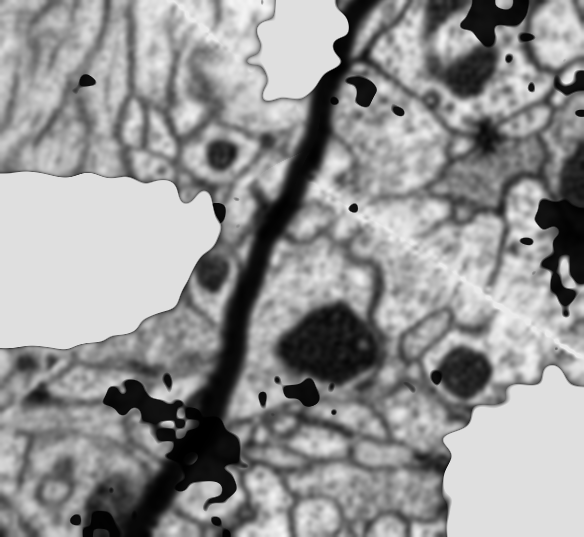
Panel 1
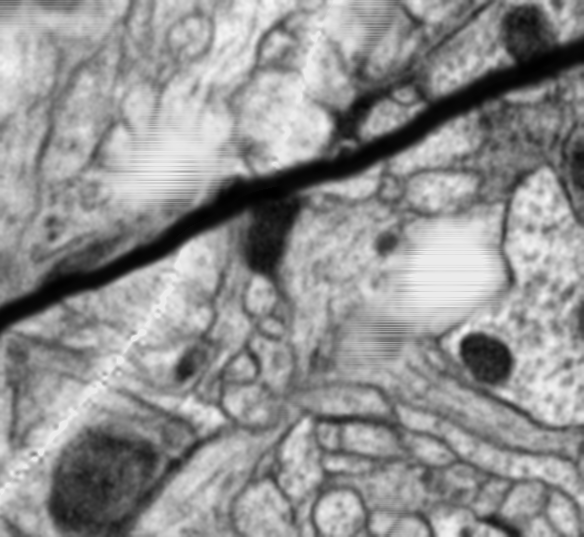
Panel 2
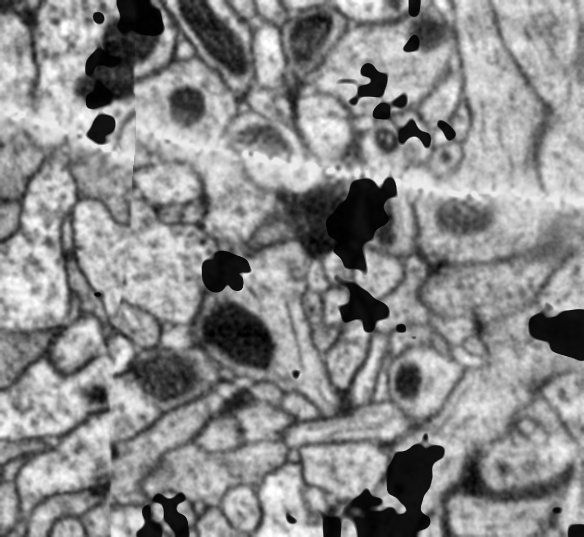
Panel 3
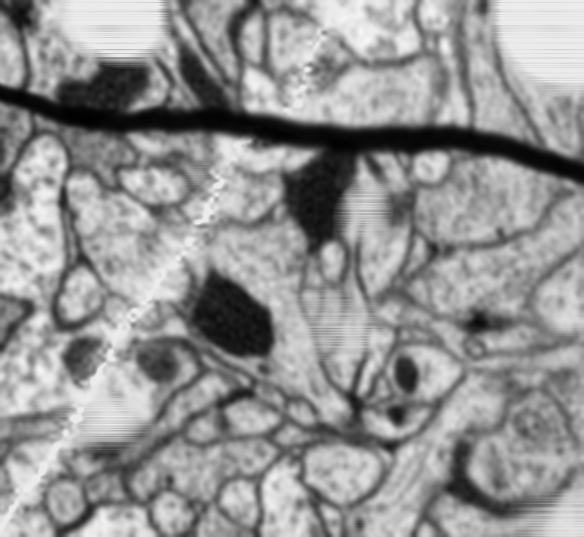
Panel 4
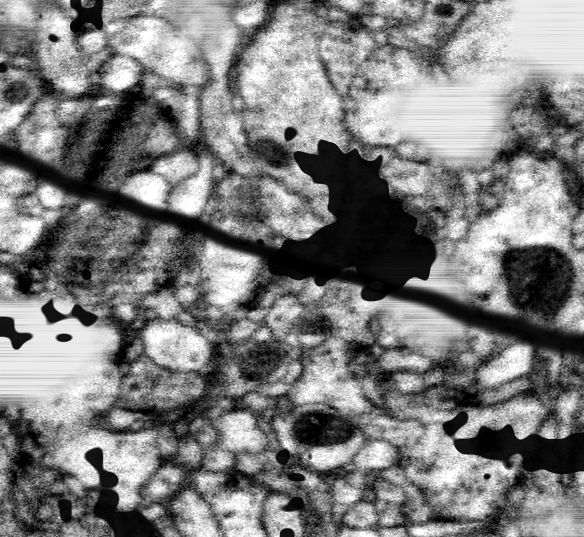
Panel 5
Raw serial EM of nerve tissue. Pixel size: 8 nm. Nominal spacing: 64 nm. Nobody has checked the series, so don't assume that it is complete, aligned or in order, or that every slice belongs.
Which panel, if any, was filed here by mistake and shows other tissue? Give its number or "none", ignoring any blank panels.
5

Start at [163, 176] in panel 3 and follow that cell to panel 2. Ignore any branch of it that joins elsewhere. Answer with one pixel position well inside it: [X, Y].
[433, 193]

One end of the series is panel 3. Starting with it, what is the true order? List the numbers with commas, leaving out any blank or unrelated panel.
3, 4, 1, 2

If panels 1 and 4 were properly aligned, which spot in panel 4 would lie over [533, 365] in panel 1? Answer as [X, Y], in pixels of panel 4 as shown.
[16, 350]

